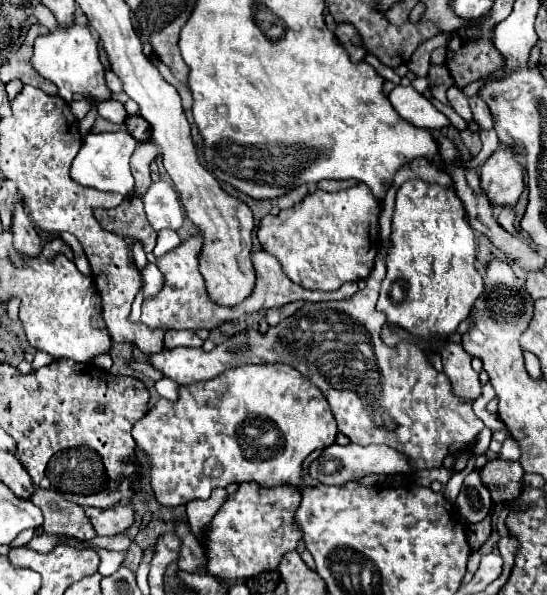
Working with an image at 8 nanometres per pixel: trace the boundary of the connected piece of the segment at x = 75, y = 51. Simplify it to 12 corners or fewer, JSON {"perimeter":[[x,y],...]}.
{"perimeter":[[87,28],[55,30],[35,40],[35,70],[67,102],[83,94],[97,120],[97,102],[113,98]]}

